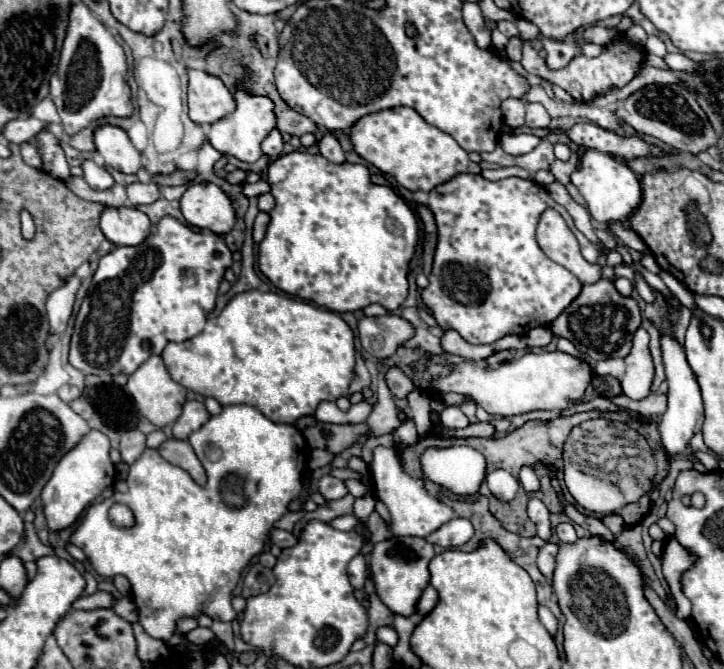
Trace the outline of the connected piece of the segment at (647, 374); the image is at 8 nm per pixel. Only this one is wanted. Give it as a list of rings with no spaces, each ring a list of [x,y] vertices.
[[[644,327],[636,331],[632,339],[632,348],[627,357],[624,358],[626,370],[620,385],[624,395],[630,399],[646,399],[652,393],[652,379],[654,379],[655,368],[650,353],[650,335]]]

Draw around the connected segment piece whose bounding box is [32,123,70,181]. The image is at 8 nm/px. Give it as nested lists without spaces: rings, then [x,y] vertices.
[[[50,123],[32,143],[42,157],[42,171],[64,181],[70,177],[70,167],[60,145],[62,135],[64,135],[62,127],[58,123]]]

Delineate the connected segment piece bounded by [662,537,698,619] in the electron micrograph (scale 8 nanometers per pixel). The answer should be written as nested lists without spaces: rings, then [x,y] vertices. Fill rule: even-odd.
[[[668,537],[668,543],[664,545],[662,551],[662,573],[664,579],[670,587],[670,593],[676,601],[676,615],[680,619],[688,619],[690,611],[692,611],[692,603],[688,603],[688,597],[684,595],[682,587],[680,587],[680,579],[684,575],[684,571],[692,569],[696,565],[696,555],[692,551],[688,551],[686,547],[682,547],[676,537]]]

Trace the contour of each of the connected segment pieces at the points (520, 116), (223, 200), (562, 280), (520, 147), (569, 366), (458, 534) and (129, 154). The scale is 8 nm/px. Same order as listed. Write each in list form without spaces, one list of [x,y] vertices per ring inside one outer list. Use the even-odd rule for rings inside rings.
[[[504,99],[504,103],[500,105],[502,115],[504,115],[504,123],[512,129],[522,127],[524,125],[524,111],[526,111],[526,103],[522,99]]]
[[[212,181],[190,183],[180,199],[180,209],[188,225],[226,235],[236,225],[236,211],[230,197]]]
[[[464,173],[434,187],[428,193],[426,205],[438,223],[438,243],[430,285],[422,291],[422,301],[444,331],[454,329],[474,345],[494,343],[506,335],[524,337],[536,325],[548,327],[548,323],[552,323],[580,295],[582,283],[576,275],[548,259],[536,245],[534,233],[540,215],[548,207],[558,213],[568,213],[536,181],[520,177],[488,181],[482,175]]]
[[[502,133],[498,139],[498,145],[510,153],[510,155],[522,155],[532,151],[540,145],[540,137],[536,135],[514,135],[514,133]]]
[[[540,351],[502,363],[498,369],[482,369],[474,363],[460,363],[446,377],[434,381],[434,389],[438,393],[460,393],[470,395],[478,405],[482,405],[488,413],[498,417],[522,415],[536,409],[566,409],[570,403],[580,401],[584,397],[586,387],[592,383],[594,371],[592,367],[574,355],[562,351]]]
[[[454,517],[454,519],[450,519],[448,523],[444,523],[440,529],[432,531],[432,533],[426,537],[426,541],[432,543],[432,545],[440,545],[440,547],[452,549],[452,547],[464,545],[472,535],[474,535],[472,523],[470,523],[468,519]]]
[[[98,125],[94,129],[96,151],[104,159],[104,165],[122,173],[136,173],[142,167],[142,155],[128,139],[126,131],[116,125]]]

